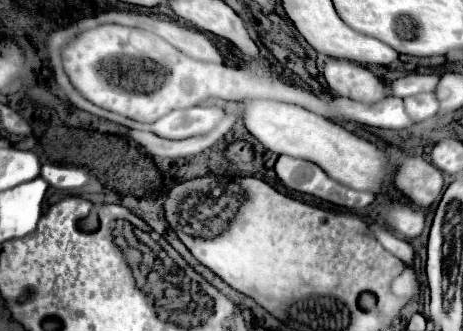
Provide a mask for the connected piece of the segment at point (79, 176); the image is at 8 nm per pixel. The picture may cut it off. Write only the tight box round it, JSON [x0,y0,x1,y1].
[41,165,89,189]

